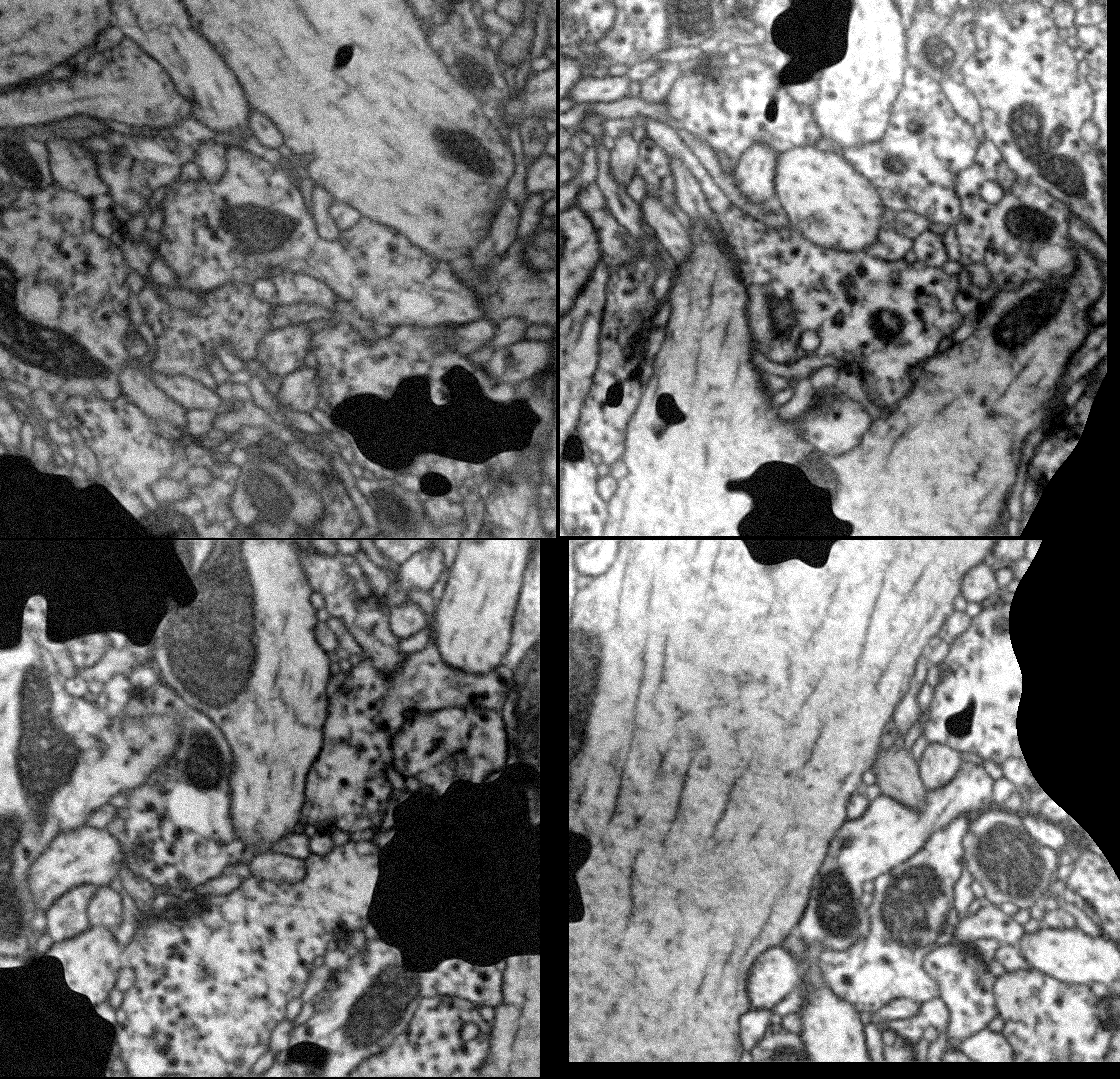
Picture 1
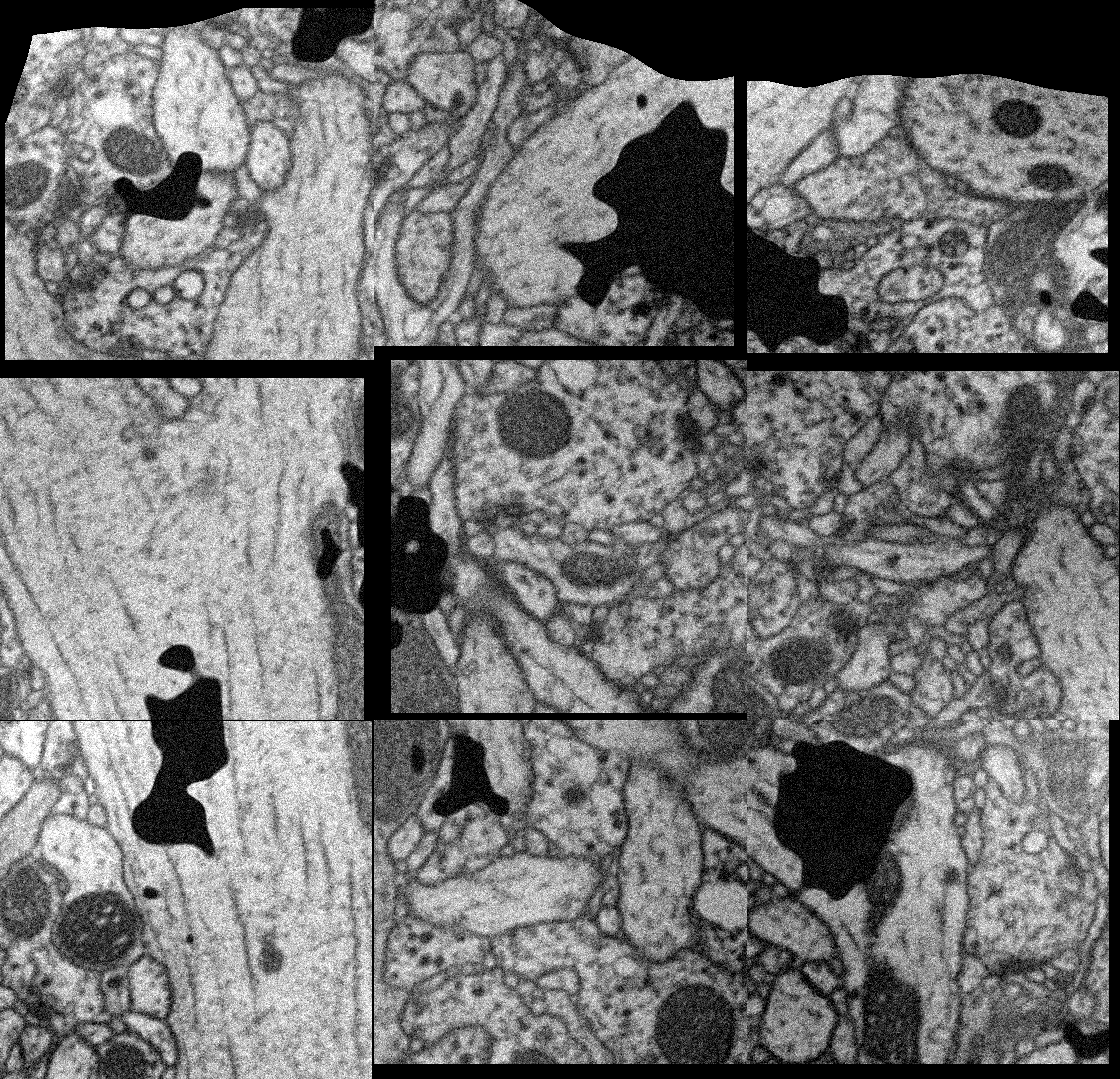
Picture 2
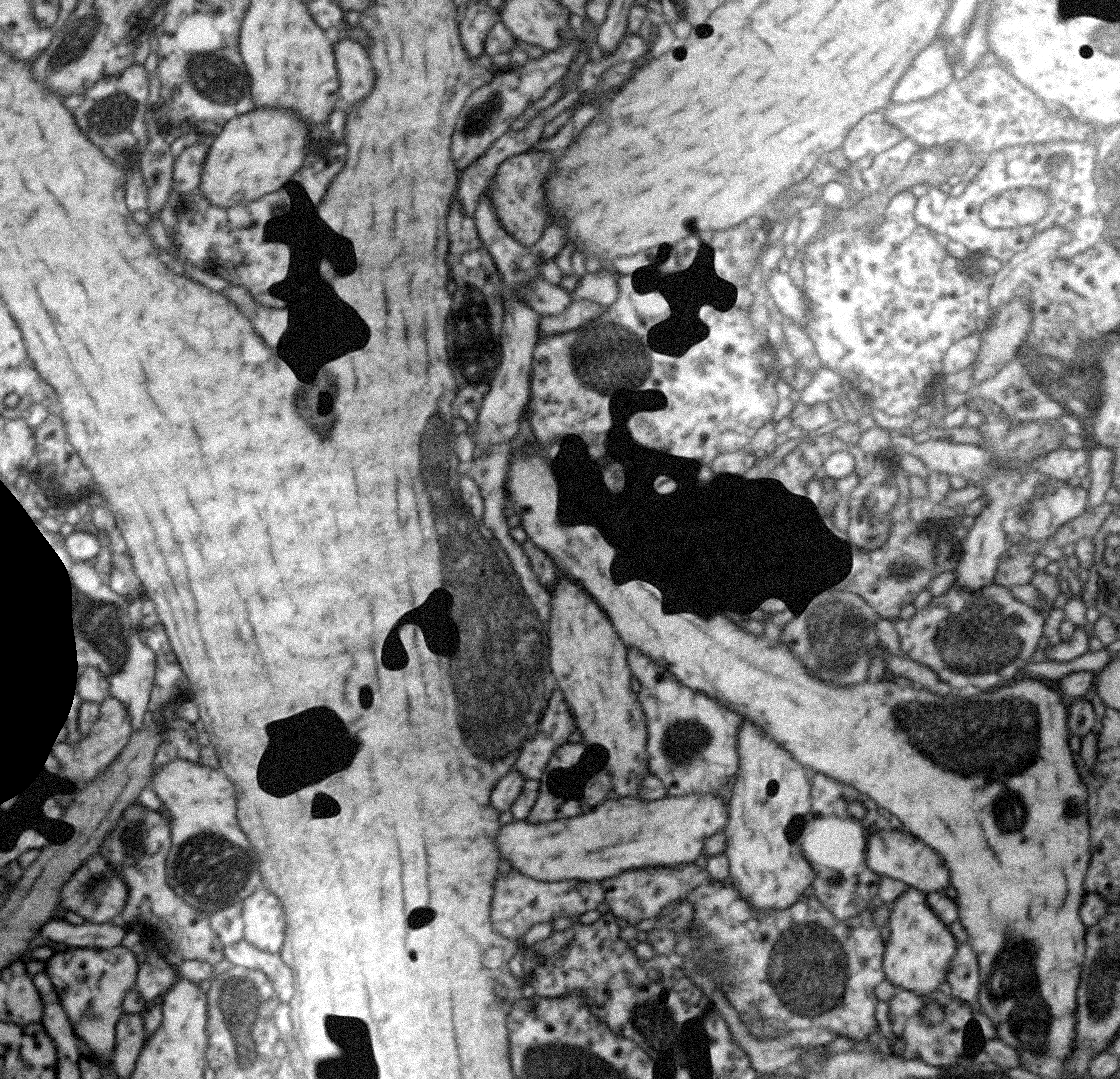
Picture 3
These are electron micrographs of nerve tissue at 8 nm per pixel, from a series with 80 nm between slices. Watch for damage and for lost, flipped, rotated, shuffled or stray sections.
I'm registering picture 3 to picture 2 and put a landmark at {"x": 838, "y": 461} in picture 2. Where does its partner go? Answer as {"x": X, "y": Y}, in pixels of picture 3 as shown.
{"x": 939, "y": 369}

